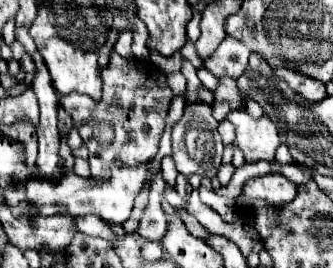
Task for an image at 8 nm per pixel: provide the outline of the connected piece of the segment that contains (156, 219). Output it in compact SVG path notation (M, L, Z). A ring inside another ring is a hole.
M154 179L150 187L150 199L148 205L140 217L138 223L138 235L146 241L160 241L162 235L166 233L166 223L164 223L164 211L160 207L160 199L164 197L164 179Z

